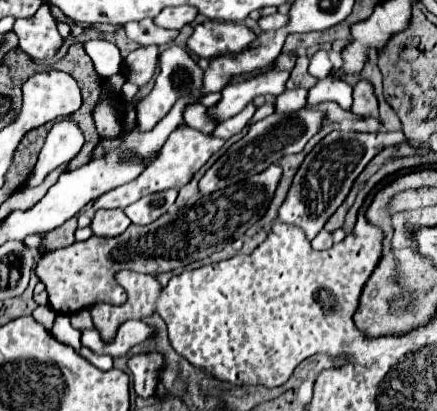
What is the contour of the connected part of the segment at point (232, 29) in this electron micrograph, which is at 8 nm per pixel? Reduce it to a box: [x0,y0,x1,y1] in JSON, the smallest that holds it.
[185,20,255,60]

